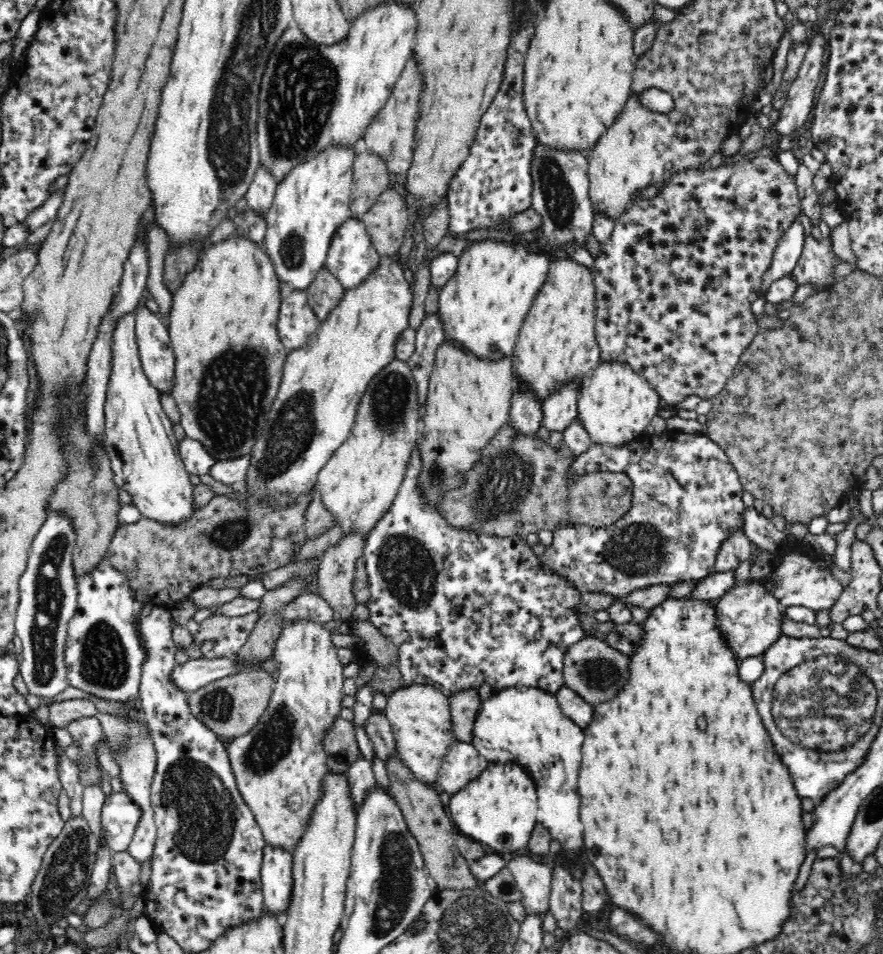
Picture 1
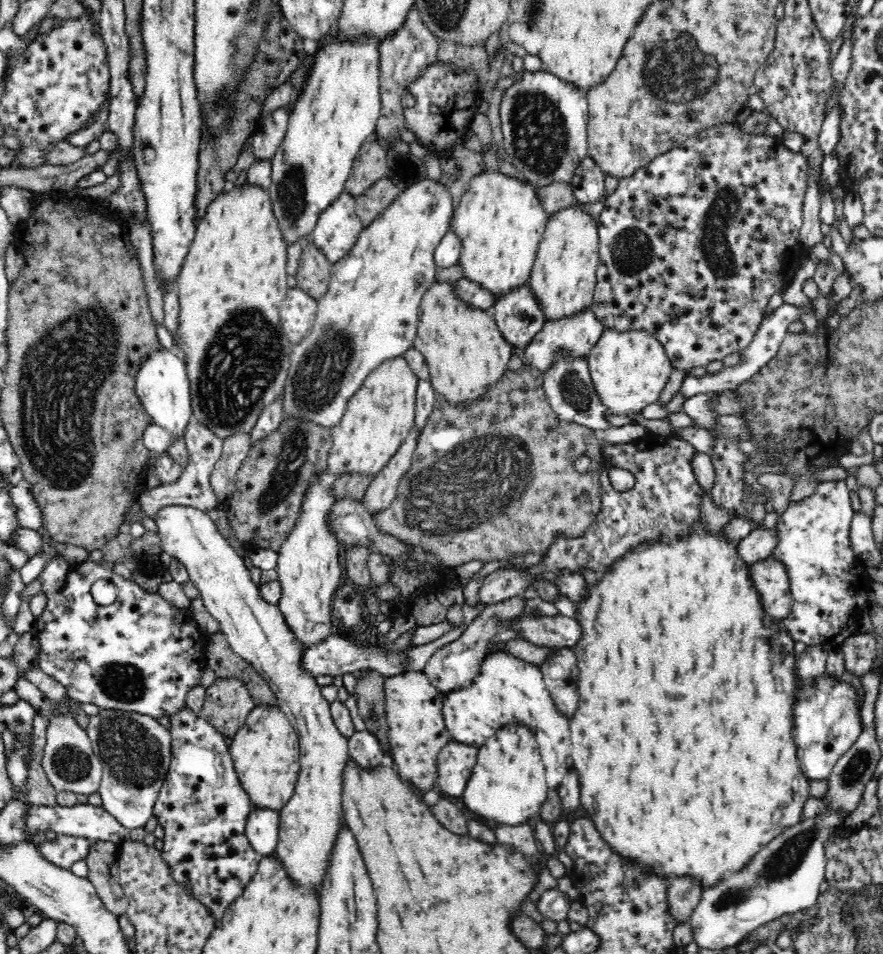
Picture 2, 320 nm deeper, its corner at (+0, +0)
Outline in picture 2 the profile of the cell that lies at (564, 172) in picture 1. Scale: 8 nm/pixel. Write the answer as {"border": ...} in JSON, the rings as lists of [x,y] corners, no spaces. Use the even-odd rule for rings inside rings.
{"border":[[[524,71],[521,80],[509,80],[504,87],[499,106],[501,130],[504,137],[505,154],[525,180],[537,186],[551,182],[569,182],[574,170],[584,156],[589,156],[587,143],[586,89],[578,88],[570,82],[562,81],[549,71]]]}

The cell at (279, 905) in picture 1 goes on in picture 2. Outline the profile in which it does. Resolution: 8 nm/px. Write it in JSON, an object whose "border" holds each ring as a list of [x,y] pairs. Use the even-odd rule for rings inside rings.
{"border":[[[253,806],[245,820],[245,836],[253,850],[261,857],[276,854],[278,842],[279,812],[271,808]]]}

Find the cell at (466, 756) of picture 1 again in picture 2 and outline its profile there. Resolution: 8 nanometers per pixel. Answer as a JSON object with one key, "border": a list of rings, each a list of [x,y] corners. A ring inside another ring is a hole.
{"border":[[[454,740],[446,744],[437,756],[437,783],[442,794],[460,798],[476,763],[476,747],[458,744]]]}

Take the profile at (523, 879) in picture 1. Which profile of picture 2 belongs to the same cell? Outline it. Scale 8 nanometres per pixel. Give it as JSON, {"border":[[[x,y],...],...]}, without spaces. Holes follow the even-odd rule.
{"border":[[[527,822],[508,826],[507,824],[496,823],[493,829],[500,844],[509,844],[517,850],[521,850],[525,856],[531,856],[531,860],[542,859],[536,844],[535,832],[533,825]]]}

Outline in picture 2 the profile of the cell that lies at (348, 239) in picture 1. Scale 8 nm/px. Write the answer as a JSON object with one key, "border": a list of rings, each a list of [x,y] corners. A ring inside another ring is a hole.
{"border":[[[348,191],[330,204],[316,221],[312,241],[331,262],[338,262],[356,244],[358,235],[365,227],[356,213],[355,197]]]}

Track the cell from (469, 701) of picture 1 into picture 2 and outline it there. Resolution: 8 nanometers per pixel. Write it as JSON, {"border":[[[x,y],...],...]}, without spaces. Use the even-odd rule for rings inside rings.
{"border":[[[523,595],[512,596],[512,598],[506,598],[506,600],[501,600],[496,604],[485,605],[480,614],[472,620],[457,640],[442,645],[432,654],[422,672],[429,676],[430,682],[440,693],[453,692],[466,687],[479,676],[482,660],[489,653],[490,638],[498,632],[499,624],[502,621],[513,619],[522,614],[526,606],[526,600]]]}

